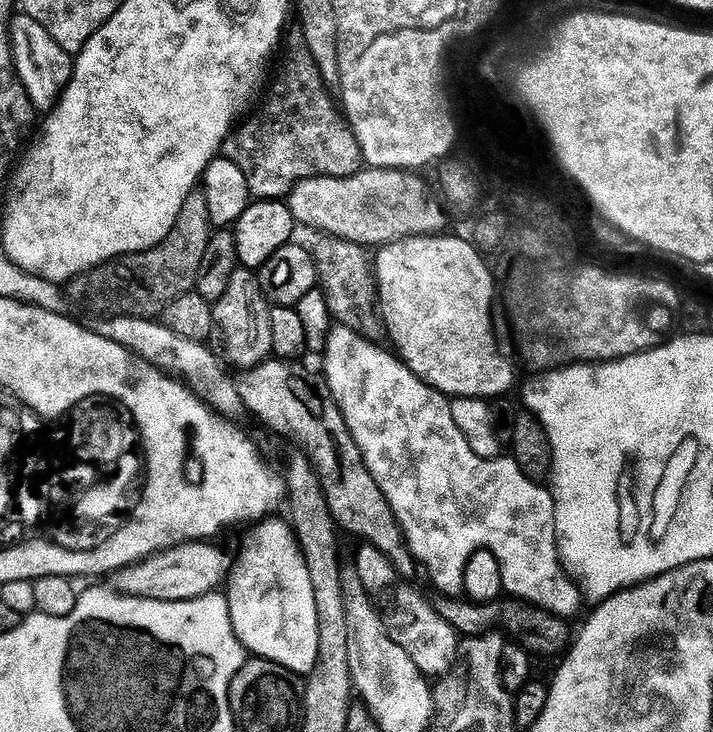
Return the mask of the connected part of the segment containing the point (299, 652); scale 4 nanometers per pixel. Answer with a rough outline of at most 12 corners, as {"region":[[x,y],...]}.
{"region":[[261,519],[226,580],[253,657],[308,674],[320,656],[310,570]]}

